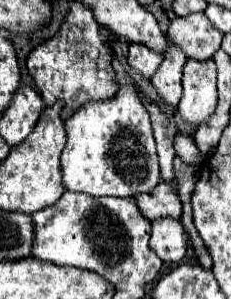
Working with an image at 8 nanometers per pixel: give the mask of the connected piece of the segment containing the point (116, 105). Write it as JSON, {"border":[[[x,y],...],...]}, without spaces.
{"border":[[[117,67],[119,91],[113,99],[83,105],[65,121],[67,147],[61,155],[63,183],[69,191],[93,197],[133,197],[133,193],[151,191],[159,181],[157,151],[147,109],[139,103],[135,83]]]}

